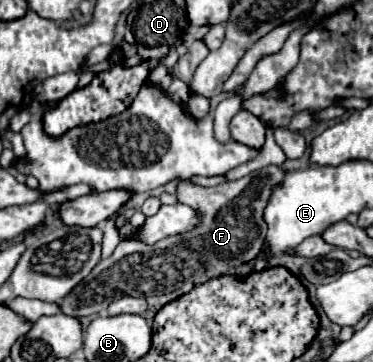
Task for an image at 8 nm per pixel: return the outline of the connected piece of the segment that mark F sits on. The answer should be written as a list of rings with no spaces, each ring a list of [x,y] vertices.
[[[265,166],[249,176],[233,182],[223,182],[217,186],[199,186],[191,180],[179,180],[175,188],[175,196],[183,204],[191,204],[193,208],[203,208],[207,212],[207,220],[189,232],[187,236],[171,236],[161,240],[159,244],[147,248],[147,244],[139,244],[139,240],[121,240],[115,252],[101,260],[87,278],[83,278],[61,302],[59,308],[67,316],[91,316],[105,312],[111,300],[119,296],[153,296],[153,294],[169,294],[177,288],[189,292],[193,286],[203,284],[211,278],[223,274],[235,274],[235,264],[239,260],[251,260],[251,256],[259,254],[263,248],[263,204],[267,204],[267,196],[271,194],[271,184],[283,176],[279,166]]]

